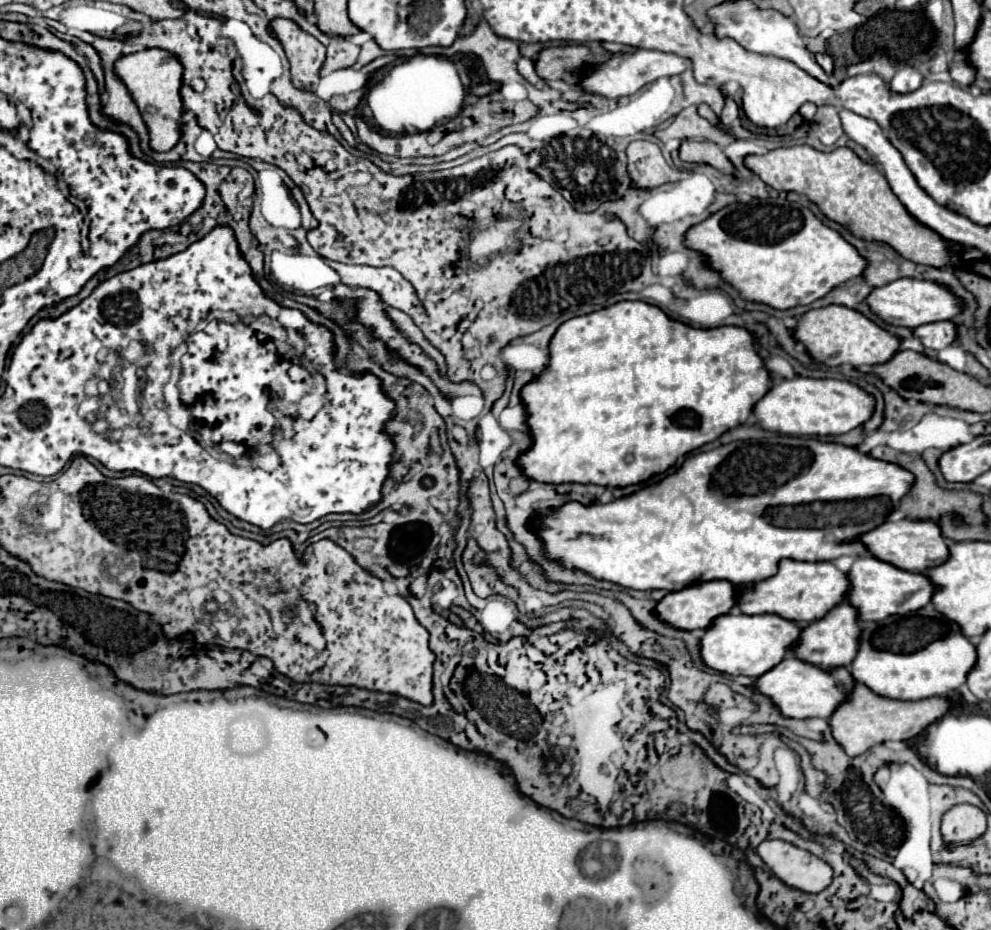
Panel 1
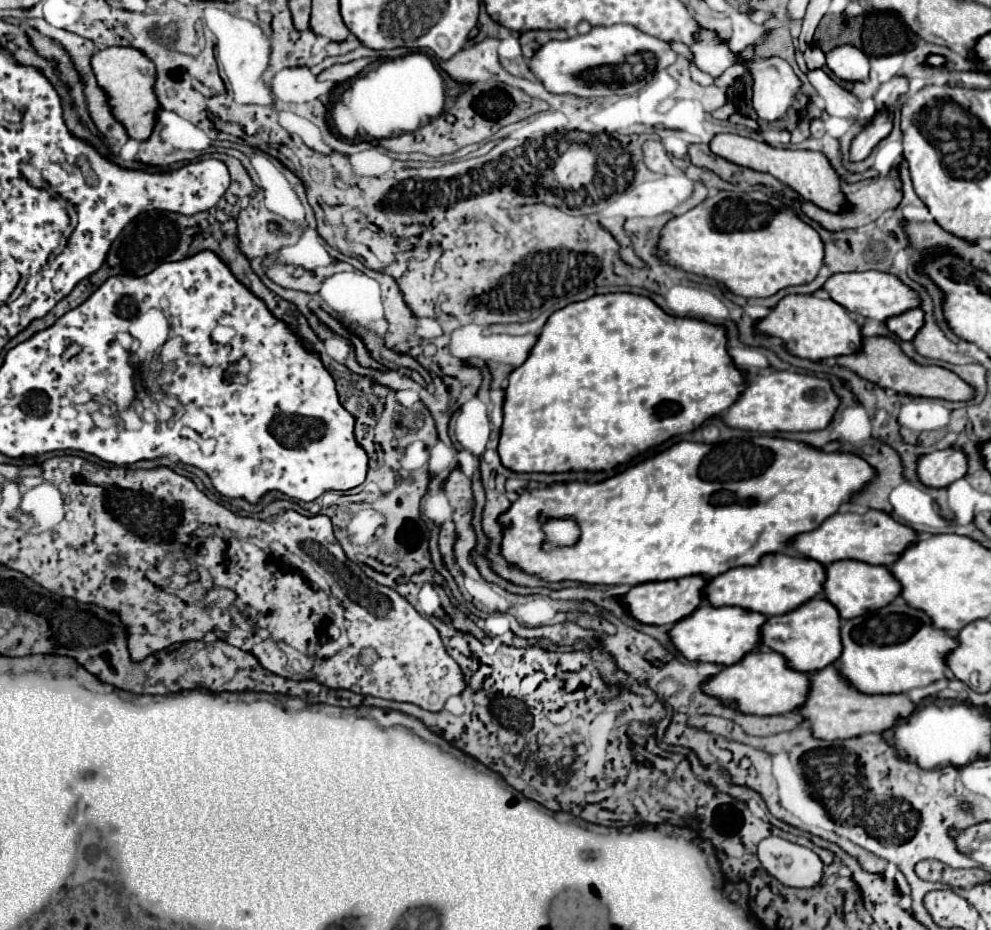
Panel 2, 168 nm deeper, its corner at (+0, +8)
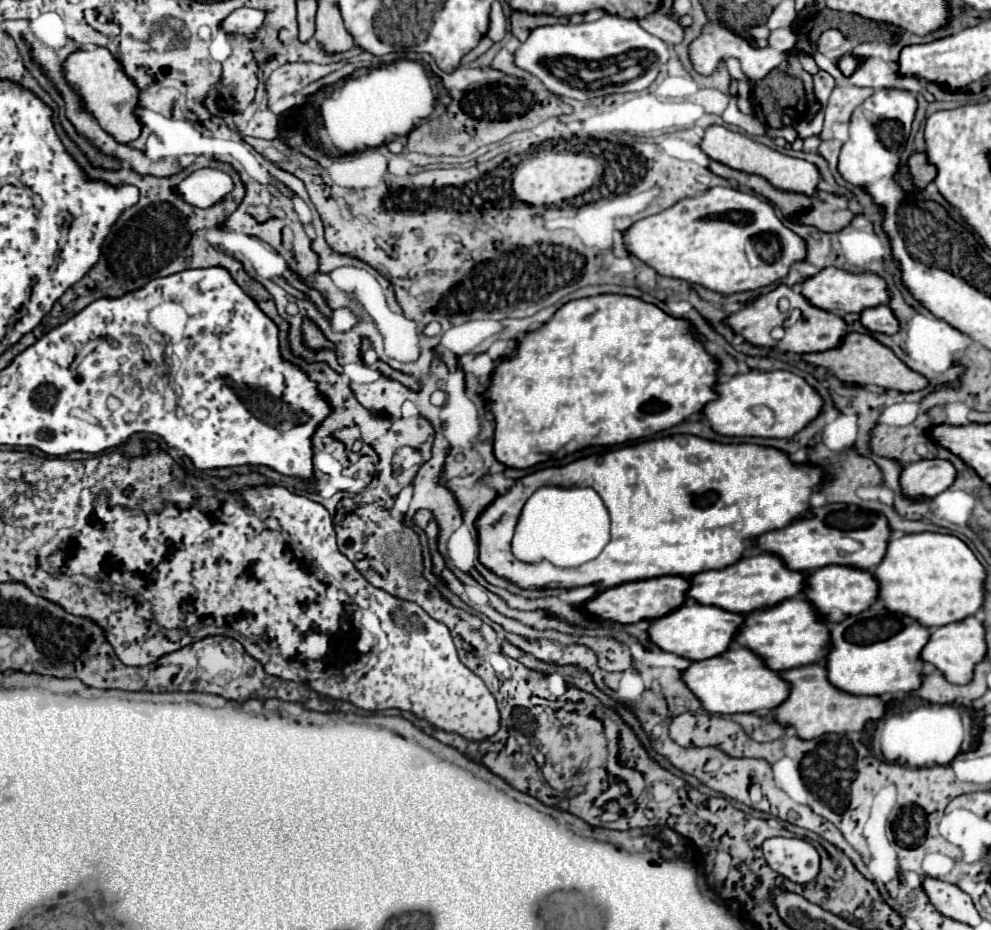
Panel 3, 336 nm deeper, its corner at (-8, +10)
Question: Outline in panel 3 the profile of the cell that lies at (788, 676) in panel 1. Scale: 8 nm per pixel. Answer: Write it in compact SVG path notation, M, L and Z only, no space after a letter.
M746 646L728 648L724 654L692 662L688 670L682 674L688 688L696 694L696 698L702 702L702 706L712 714L736 714L736 712L758 712L758 714L770 714L788 698L788 686L780 682L780 674L776 670L768 670L766 662L752 654Z

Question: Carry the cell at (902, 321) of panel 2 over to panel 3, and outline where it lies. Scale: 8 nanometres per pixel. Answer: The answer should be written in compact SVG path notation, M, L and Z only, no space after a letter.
M882 304L876 308L866 308L860 316L862 316L864 328L870 332L882 332L882 334L898 334L900 332L900 322L890 306Z

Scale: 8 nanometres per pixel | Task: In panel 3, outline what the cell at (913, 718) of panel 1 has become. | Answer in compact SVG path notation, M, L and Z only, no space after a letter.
M824 662L786 670L782 672L782 678L788 680L792 692L788 700L774 710L774 716L780 724L794 726L802 740L812 740L830 732L836 732L836 734L860 732L866 728L868 720L876 722L886 712L886 702L880 696L854 696L838 690L828 680L828 670Z

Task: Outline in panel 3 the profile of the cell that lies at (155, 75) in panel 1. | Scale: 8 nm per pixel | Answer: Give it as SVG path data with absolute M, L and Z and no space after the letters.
M108 48L76 50L64 62L64 74L66 74L66 80L82 96L86 110L92 112L100 122L100 126L106 132L110 132L118 142L128 144L140 136L142 124L140 124L140 118L136 116L140 88L136 86L136 82L132 82L132 78L128 78L128 74L124 74L120 60L114 58Z

